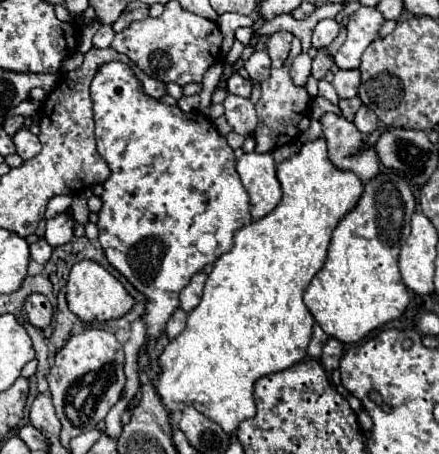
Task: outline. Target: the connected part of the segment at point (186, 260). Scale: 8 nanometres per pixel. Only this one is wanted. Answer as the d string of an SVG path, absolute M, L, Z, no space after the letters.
M107 63L99 69L91 83L91 99L95 111L95 139L97 151L107 161L111 175L103 183L103 207L99 211L99 243L109 263L127 277L127 281L145 297L145 351L151 359L151 371L157 377L161 367L157 363L157 339L165 335L169 317L179 307L179 291L191 277L207 263L215 263L233 247L233 235L253 219L249 215L249 195L243 189L237 171L235 155L225 137L201 113L189 115L179 107L169 107L141 95L141 87L125 63Z

